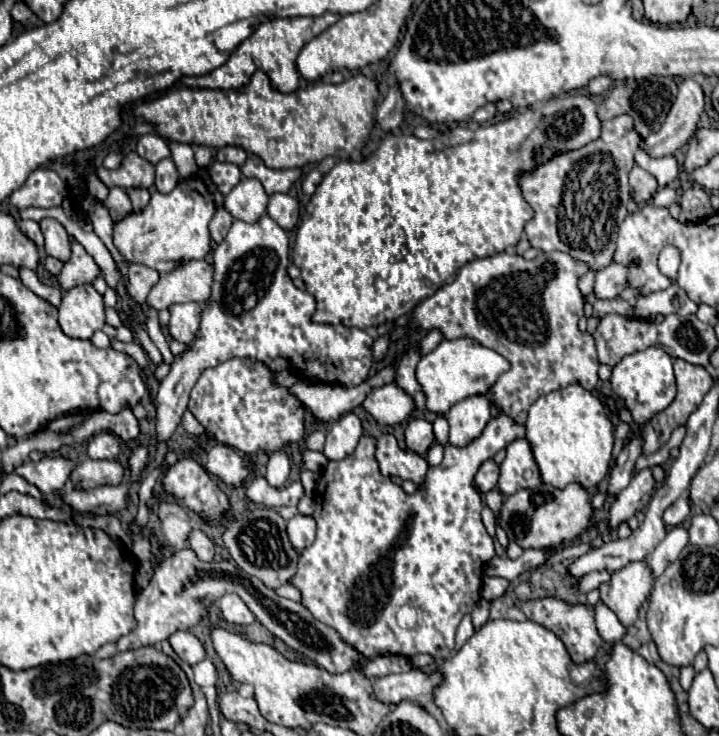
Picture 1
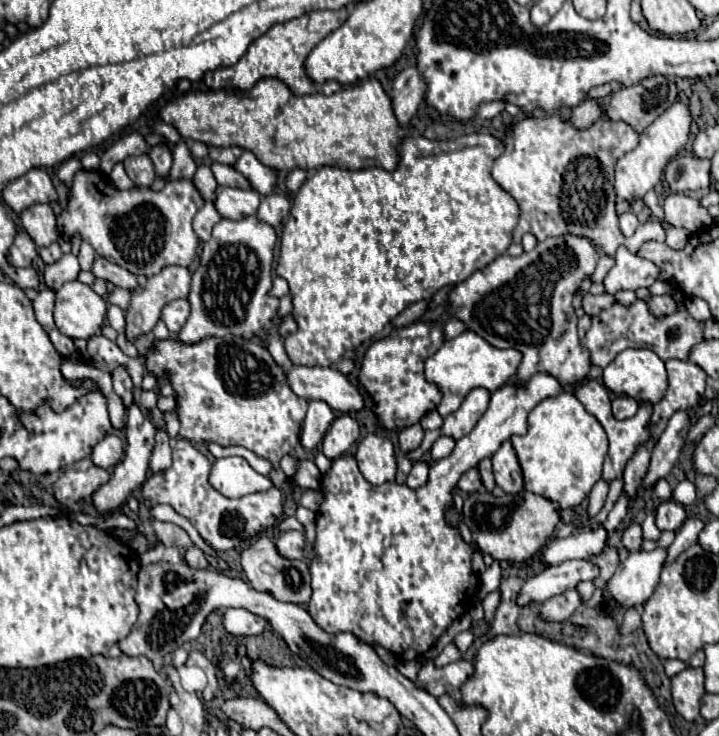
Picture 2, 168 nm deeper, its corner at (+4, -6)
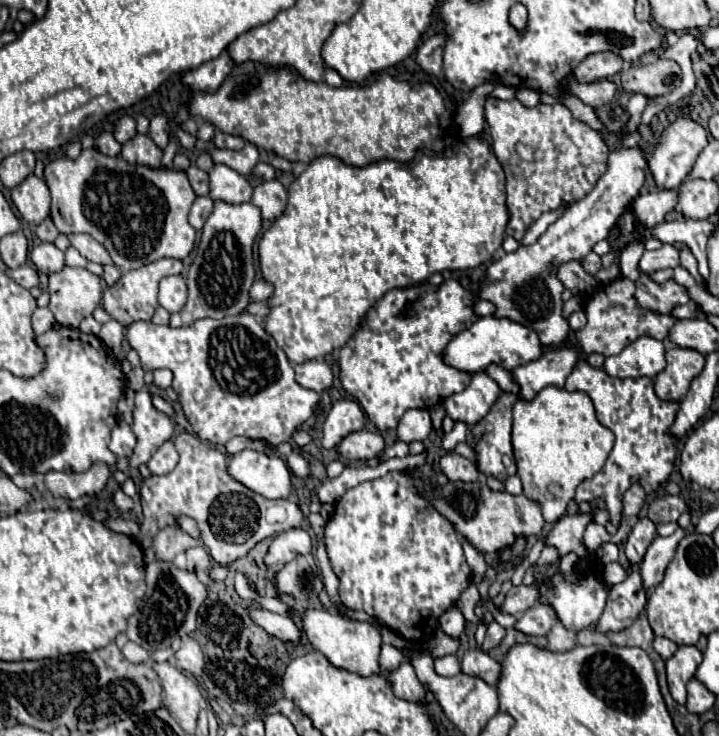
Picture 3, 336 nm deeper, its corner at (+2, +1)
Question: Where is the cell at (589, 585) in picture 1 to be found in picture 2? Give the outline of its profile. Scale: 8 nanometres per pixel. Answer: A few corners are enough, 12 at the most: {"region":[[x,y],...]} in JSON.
{"region":[[577,590],[543,602],[545,622],[563,622],[579,606]]}

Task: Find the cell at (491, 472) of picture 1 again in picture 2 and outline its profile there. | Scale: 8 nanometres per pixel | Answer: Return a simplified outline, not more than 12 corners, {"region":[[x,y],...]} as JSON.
{"region":[[477,468],[467,470],[457,486],[463,492],[483,490]]}

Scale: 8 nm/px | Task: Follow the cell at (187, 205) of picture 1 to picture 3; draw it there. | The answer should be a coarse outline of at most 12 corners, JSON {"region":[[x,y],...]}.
{"region":[[83,149],[45,167],[59,233],[123,271],[195,245],[185,171]]}

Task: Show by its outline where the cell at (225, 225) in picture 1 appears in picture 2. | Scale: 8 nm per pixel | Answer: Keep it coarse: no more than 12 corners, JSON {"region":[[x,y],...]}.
{"region":[[205,202],[193,218],[193,230],[203,242],[211,238],[221,216]]}

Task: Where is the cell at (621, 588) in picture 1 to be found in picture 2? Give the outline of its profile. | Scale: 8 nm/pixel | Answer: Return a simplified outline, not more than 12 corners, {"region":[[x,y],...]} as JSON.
{"region":[[667,548],[619,564],[605,596],[623,608],[645,604],[659,584]]}

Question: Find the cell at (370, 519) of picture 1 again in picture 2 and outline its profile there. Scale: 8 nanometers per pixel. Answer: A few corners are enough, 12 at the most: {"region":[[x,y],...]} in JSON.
{"region":[[561,384],[491,394],[429,484],[333,460],[309,614],[403,660],[477,600],[463,472]]}

